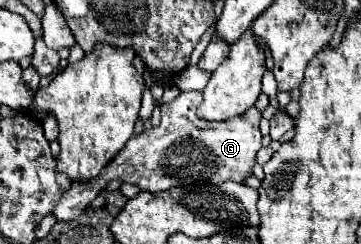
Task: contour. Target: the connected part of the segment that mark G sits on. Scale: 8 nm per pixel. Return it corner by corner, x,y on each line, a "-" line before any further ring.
182,92
172,102
166,102
162,108
162,120
158,126
150,126
140,134
134,134
128,144
114,156
114,160
100,172
98,178
90,182
72,182
70,190
58,206
54,208
56,220
76,220
82,210
106,188
110,180
122,180
138,186
140,190
148,192
162,192
176,186
190,186
196,182
210,182
210,184
222,184
226,180
234,180
238,184
244,184
248,176
252,176
252,166
256,164
256,152
262,148
262,134
260,134
260,118
262,112
258,108
250,108
242,114
242,118
226,120
226,122
206,122
204,118
198,118
196,108
202,102
202,92

